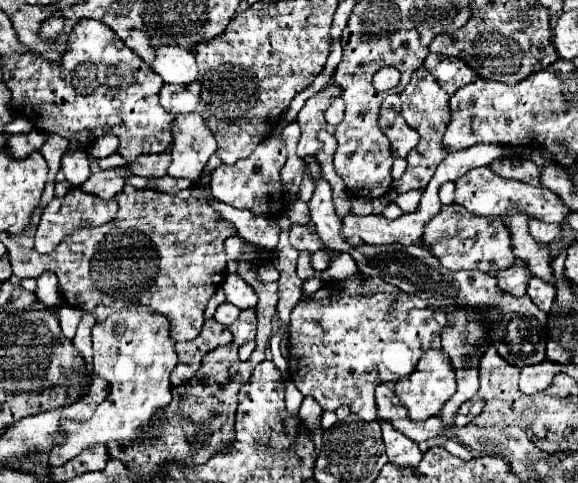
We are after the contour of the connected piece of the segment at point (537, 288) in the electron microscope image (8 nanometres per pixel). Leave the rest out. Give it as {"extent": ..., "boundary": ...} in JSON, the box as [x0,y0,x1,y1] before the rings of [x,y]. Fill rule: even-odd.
{"extent":[526,278,556,312],"boundary":[[[530,278],[526,292],[528,292],[528,296],[532,298],[532,302],[534,302],[540,310],[544,310],[544,312],[550,310],[552,300],[554,300],[554,296],[556,296],[556,288],[554,288],[552,284],[544,282],[544,280],[538,280],[538,278]]]}

